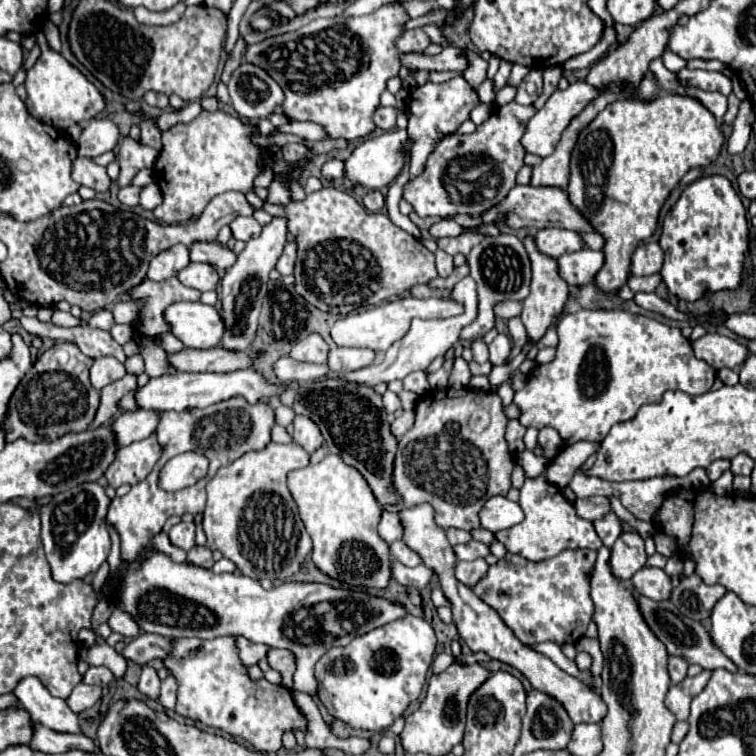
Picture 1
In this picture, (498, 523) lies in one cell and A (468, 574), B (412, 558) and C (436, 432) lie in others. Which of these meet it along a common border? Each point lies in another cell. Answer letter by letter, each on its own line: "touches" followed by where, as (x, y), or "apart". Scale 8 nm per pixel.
A: apart
B: apart
C: touches (485, 502)

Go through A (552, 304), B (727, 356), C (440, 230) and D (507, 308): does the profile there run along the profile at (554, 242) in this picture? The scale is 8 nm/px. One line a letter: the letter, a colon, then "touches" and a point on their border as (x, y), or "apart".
A: touches (539, 249)
B: apart
C: apart
D: apart

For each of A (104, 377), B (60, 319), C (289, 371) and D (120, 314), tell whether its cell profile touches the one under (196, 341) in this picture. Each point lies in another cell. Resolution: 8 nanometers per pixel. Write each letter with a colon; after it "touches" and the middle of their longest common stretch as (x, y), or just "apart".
A: apart
B: apart
C: apart
D: apart

